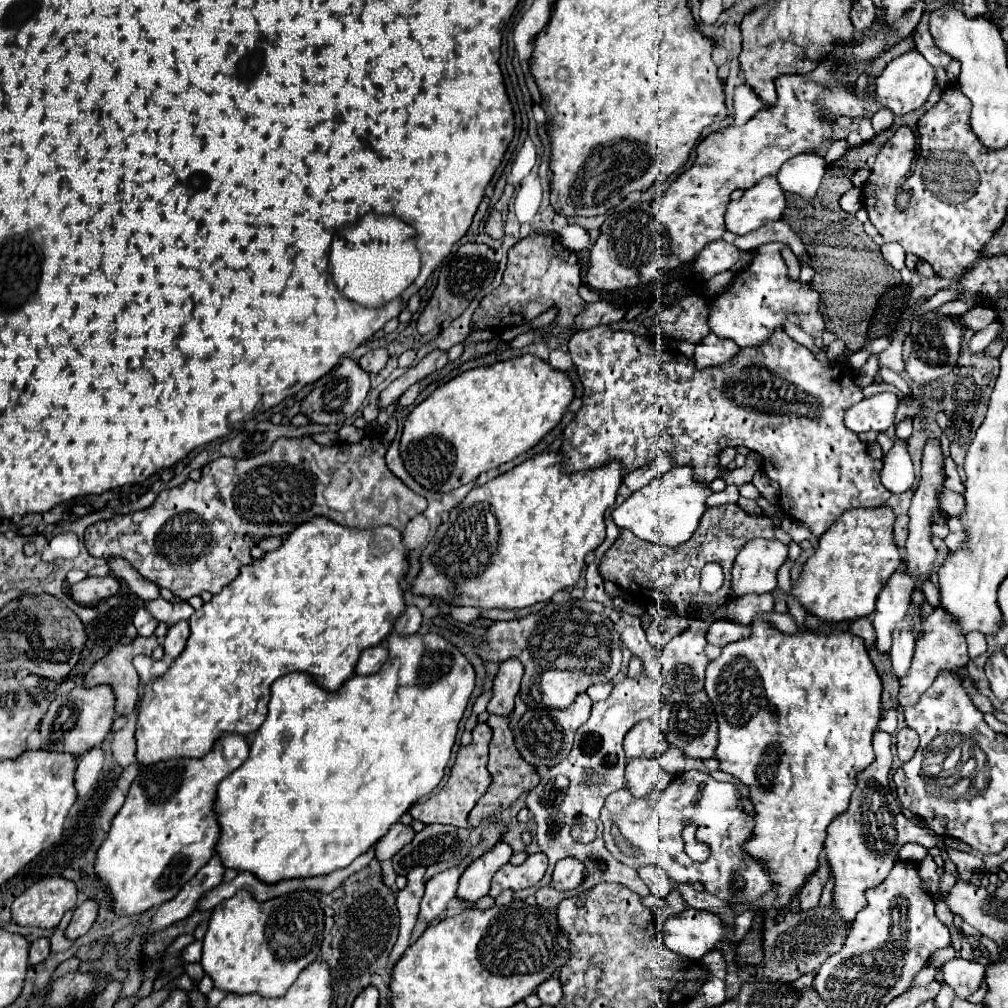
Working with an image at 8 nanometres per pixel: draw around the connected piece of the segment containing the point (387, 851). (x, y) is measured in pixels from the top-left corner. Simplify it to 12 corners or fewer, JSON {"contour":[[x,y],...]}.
{"contour":[[395,823],[375,845],[377,859],[391,859],[411,843],[411,825]]}

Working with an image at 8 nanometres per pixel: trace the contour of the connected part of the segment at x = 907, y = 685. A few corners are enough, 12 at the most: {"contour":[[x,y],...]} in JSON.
{"contour":[[943,607],[923,621],[899,707],[915,705],[939,669],[969,663],[959,621]]}

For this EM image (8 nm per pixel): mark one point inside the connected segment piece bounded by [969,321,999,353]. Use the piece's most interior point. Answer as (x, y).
(980, 341)

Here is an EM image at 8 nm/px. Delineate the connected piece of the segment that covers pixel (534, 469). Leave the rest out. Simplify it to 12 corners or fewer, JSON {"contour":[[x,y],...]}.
{"contour":[[543,451],[473,491],[413,593],[521,609],[581,577],[623,465]]}

